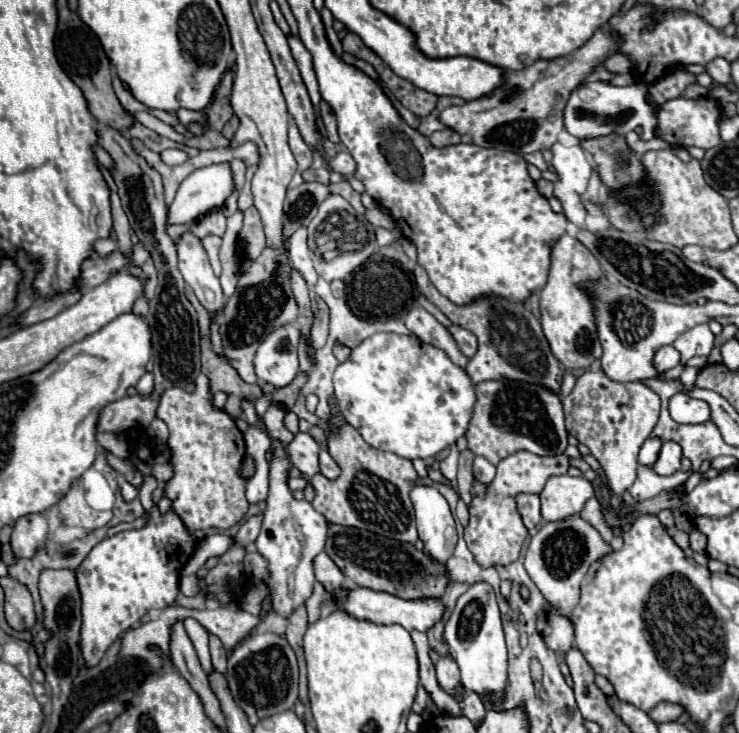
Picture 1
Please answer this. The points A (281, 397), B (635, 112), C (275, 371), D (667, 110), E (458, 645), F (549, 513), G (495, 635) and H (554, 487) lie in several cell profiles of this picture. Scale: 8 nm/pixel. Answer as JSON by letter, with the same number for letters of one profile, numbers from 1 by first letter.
{"A":1,"B":2,"C":3,"D":4,"E":5,"F":6,"G":5,"H":6}

